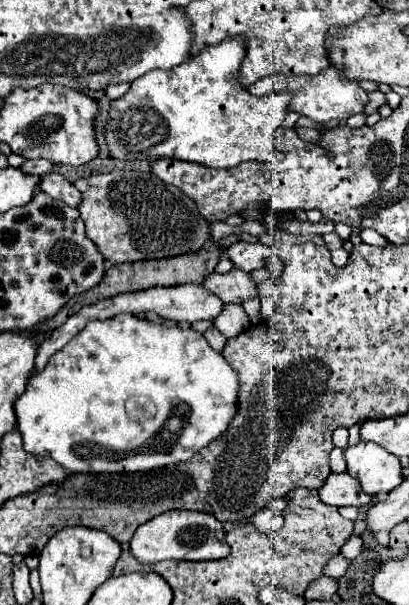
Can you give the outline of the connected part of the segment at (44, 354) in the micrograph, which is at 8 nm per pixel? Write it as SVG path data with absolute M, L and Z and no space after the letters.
M183 284L183 286L153 286L153 288L147 288L147 290L139 290L139 292L133 292L133 294L119 294L119 296L113 296L113 298L107 298L107 300L101 300L97 304L91 304L91 306L83 306L83 310L75 312L65 324L61 324L59 328L55 328L51 332L49 338L45 338L45 342L41 342L39 346L39 354L37 354L37 362L35 362L35 370L43 370L45 364L49 362L49 358L59 352L67 340L71 340L79 330L83 330L87 326L87 322L91 320L107 320L107 318L113 318L121 312L129 312L129 314L145 314L145 312L155 312L157 316L163 316L163 318L171 318L171 320L177 320L177 322L197 322L197 320L215 320L219 316L223 308L223 302L219 298L215 298L215 294L207 292L203 286L199 284Z

